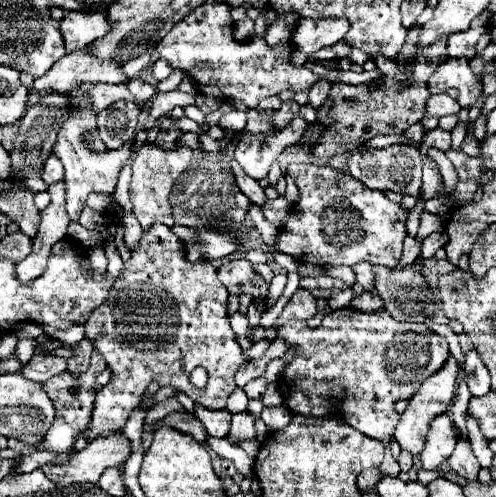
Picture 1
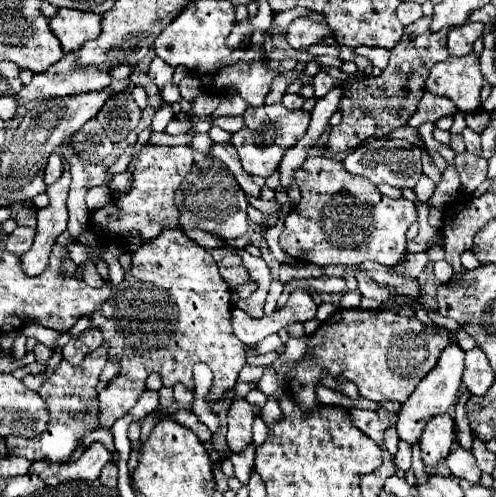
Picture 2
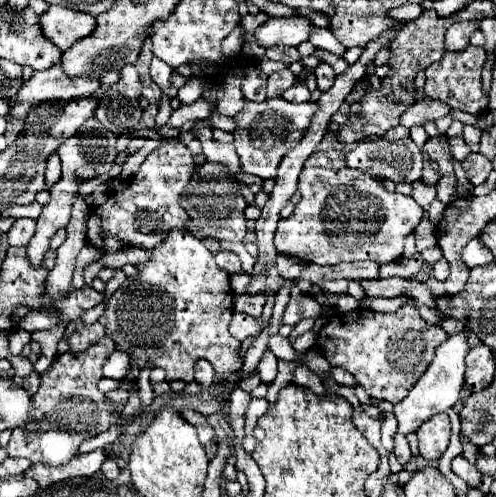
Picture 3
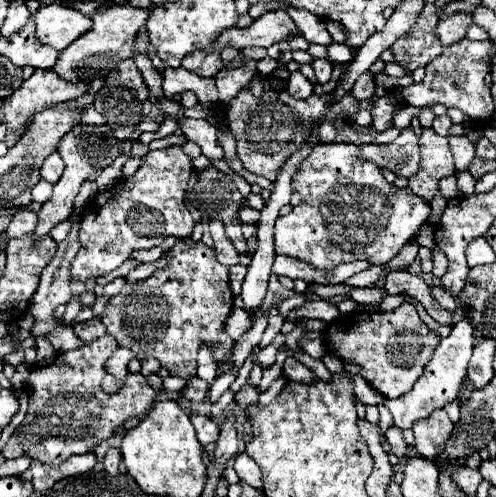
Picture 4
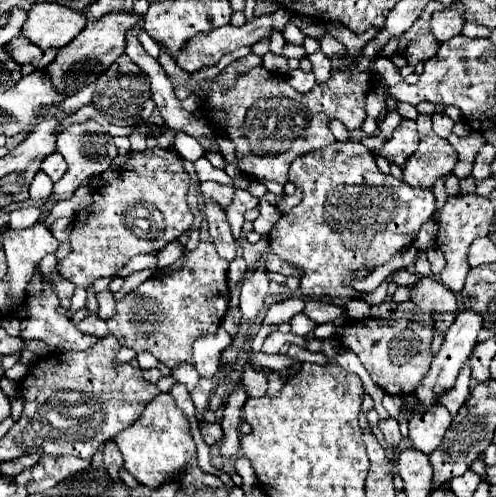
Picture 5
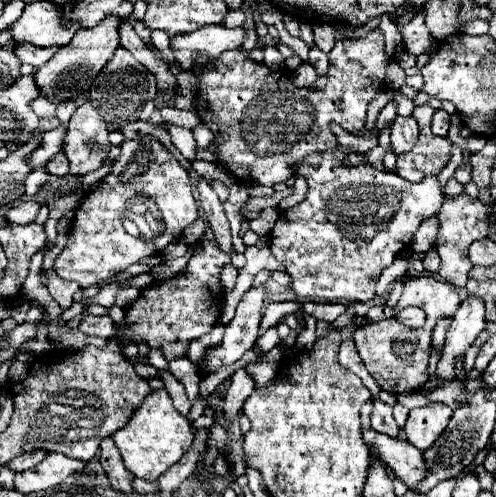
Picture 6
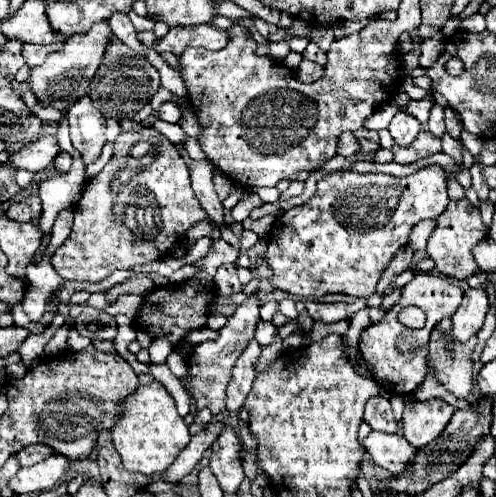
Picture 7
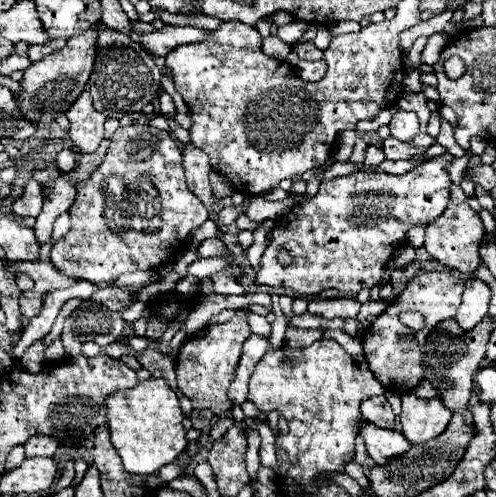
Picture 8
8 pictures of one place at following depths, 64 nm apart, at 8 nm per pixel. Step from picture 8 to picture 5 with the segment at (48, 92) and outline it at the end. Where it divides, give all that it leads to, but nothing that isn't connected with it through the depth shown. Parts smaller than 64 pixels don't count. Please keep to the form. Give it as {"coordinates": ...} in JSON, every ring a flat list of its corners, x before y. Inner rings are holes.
{"coordinates":[[110,12,102,18,90,20,86,28,64,48,58,50,58,58,46,68,46,76,54,84,56,90,64,94,74,94,80,88,92,84,104,70,108,70,118,56,124,54,126,50,126,36,128,32,140,24,142,16,136,12]]}

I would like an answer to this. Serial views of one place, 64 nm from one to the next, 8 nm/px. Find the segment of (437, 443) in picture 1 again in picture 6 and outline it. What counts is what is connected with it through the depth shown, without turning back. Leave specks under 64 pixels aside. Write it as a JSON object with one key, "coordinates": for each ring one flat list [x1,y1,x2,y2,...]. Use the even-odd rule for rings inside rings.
{"coordinates":[[428,404,410,412,404,434,418,450,428,450,448,426,452,410,446,404]]}

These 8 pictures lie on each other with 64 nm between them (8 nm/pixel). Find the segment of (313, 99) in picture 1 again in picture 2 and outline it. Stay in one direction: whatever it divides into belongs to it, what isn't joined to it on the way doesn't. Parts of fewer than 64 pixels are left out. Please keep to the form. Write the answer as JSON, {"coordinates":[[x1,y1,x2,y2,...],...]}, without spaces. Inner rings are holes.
{"coordinates":[[320,70,314,76,314,84,312,86,314,86,314,98,320,98,320,96,326,96,336,86,336,82,334,82,334,78,328,72]]}

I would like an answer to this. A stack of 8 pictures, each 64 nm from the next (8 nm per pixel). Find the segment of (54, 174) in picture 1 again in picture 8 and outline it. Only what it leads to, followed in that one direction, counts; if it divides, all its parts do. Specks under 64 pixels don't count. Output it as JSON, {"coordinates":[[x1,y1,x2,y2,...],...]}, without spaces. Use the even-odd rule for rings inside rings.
{"coordinates":[[70,148,60,150,58,158,56,158,56,166,60,168,60,172,70,172,74,168,74,150,70,150]]}

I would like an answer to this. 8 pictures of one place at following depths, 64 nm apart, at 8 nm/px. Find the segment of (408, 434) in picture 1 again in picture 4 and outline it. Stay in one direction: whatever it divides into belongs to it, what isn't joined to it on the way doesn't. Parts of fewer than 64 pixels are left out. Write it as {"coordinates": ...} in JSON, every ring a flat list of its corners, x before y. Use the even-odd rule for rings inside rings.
{"coordinates":[[462,318,460,322,456,322,456,326,452,328,450,336,442,338,442,342,438,344,438,348,434,350,434,356,432,360,428,362,426,366,426,372,420,376,420,380,416,380,414,388,396,398,396,400,384,400,384,406,392,412,394,416,394,422,400,430,406,430,406,428,412,428,412,424,416,420,422,420,422,418,428,418,434,410,438,408,444,408,448,406,450,402,456,400,458,396,458,390,466,378,466,368,468,368,468,360,470,360,470,354,472,354,472,348,474,348,474,326,470,324,470,320]]}

